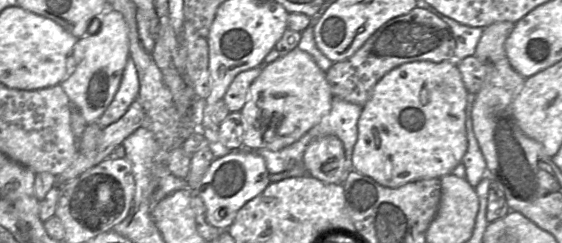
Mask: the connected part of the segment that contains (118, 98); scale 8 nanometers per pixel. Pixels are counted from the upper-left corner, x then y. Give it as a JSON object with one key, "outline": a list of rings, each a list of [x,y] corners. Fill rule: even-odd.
{"outline":[[[129,56],[123,71],[119,88],[107,109],[98,119],[102,128],[119,120],[134,100],[139,97],[139,78],[133,59]]]}

